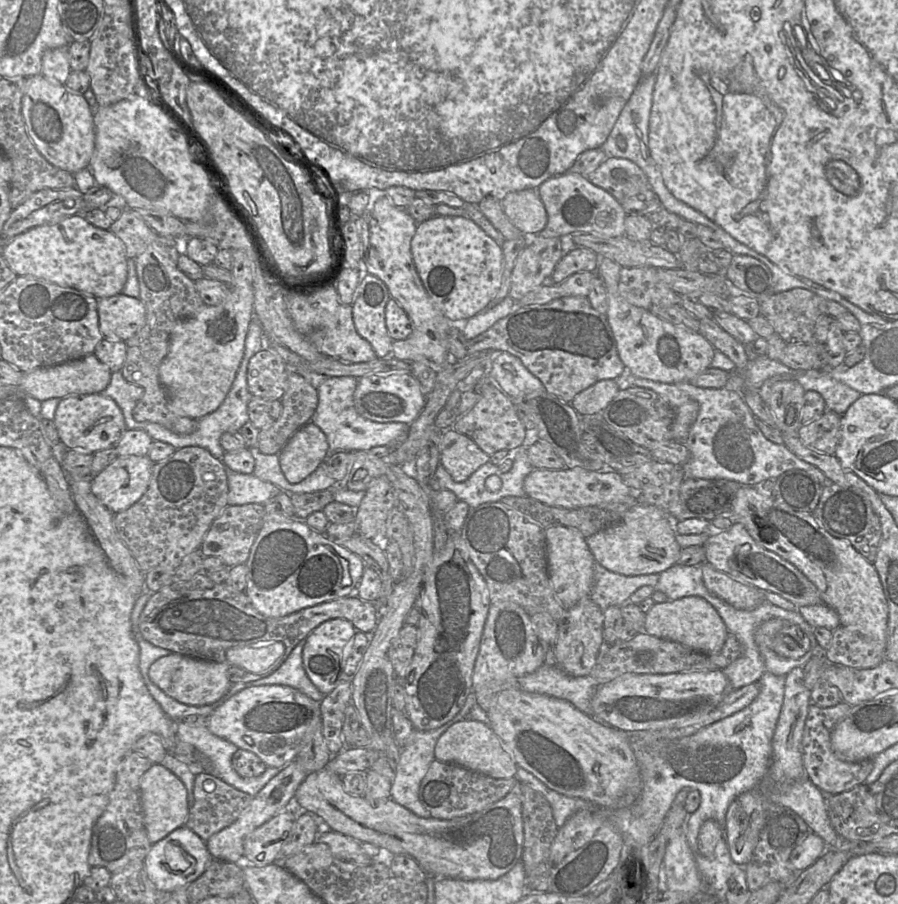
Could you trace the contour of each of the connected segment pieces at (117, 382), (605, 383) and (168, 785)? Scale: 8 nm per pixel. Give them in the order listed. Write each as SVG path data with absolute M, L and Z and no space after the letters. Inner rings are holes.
M112 372L108 386L100 393L109 397L119 406L124 416L127 429L144 429L149 422L138 422L132 416L132 411L137 403L129 396L129 382L122 373Z
M614 379L600 380L575 395L570 404L579 414L595 414L602 411L619 390Z
M160 763L152 764L141 776L140 800L143 822L151 844L160 841L175 829L185 825L189 812L187 789L176 775Z

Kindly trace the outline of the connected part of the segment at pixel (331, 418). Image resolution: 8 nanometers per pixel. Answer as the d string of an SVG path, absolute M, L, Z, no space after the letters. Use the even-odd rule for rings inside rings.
M350 376L326 377L317 387L318 405L311 419L326 435L329 449L326 458L336 451L368 451L373 447L392 446L401 442L409 425L400 422L375 422L358 414L354 392L359 378Z

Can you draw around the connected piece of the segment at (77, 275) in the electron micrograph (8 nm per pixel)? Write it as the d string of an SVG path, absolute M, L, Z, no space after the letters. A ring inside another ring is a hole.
M83 215L31 228L5 245L1 254L17 276L43 279L95 298L121 294L127 280L127 255L122 240L109 229L95 227Z

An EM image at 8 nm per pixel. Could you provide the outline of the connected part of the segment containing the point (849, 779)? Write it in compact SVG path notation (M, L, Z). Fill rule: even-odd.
M841 702L832 707L809 706L802 738L803 766L808 778L818 789L828 794L839 794L863 784L873 769L872 759L859 762L841 760L833 751L831 733L834 727L849 713L851 705Z

